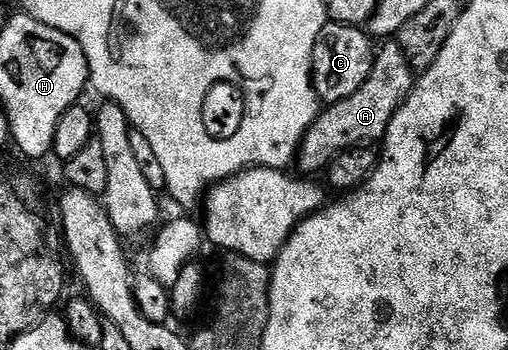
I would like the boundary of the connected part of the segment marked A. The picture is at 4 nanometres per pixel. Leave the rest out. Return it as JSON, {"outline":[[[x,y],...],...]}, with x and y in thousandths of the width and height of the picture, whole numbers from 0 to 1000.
{"outline":[[[762,117],[754,131],[760,134],[754,143],[750,134],[738,151],[736,191],[709,263],[693,263],[685,286],[648,294],[594,391],[583,474],[596,486],[596,500],[632,500],[652,457],[677,434],[677,423],[744,411],[760,391],[764,354],[772,354],[772,331],[780,331],[780,320],[815,254],[819,214],[803,183],[803,160],[795,160],[795,137],[787,137],[781,117]]]}

